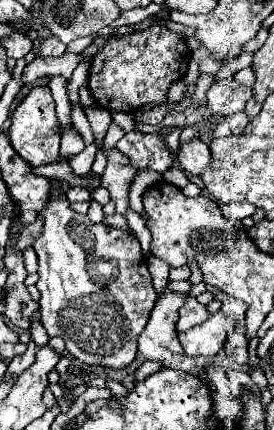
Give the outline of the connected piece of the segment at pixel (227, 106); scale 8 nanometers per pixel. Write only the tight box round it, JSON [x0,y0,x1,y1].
[208,80,252,120]

